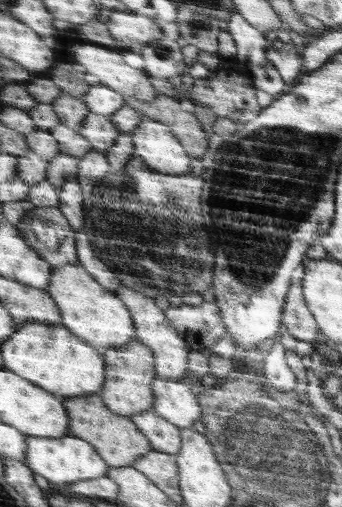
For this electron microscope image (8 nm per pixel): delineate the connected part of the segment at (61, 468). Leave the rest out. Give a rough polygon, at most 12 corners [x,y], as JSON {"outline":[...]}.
{"outline":[[28,437],[24,464],[58,486],[103,477],[92,443]]}

